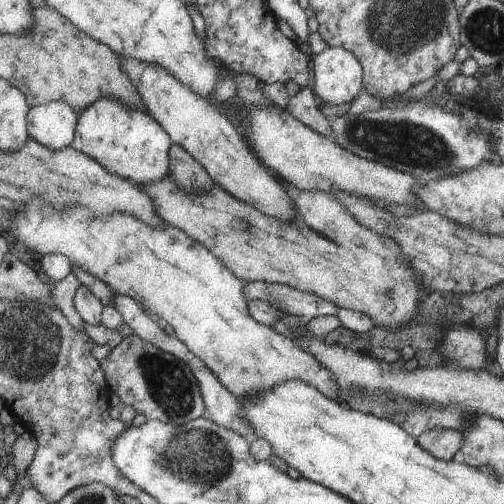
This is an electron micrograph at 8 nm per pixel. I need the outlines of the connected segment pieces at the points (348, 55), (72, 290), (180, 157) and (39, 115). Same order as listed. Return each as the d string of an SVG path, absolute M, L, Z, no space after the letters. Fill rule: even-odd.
M329 46L319 55L314 55L312 88L320 101L328 104L349 104L359 96L359 92L365 89L364 67L359 58L344 47Z
M71 272L64 280L58 281L52 288L52 304L61 309L69 318L71 325L79 331L83 331L85 322L79 315L74 304L74 297L82 283L76 278L74 272Z
M180 145L170 149L170 162L170 176L184 191L203 193L215 185L207 170Z
M50 101L33 107L29 114L30 137L51 149L71 147L80 120L73 106L62 101Z

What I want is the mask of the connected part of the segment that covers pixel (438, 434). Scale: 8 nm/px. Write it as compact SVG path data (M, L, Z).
M437 428L426 431L417 440L434 458L451 461L458 458L466 437L459 430Z

